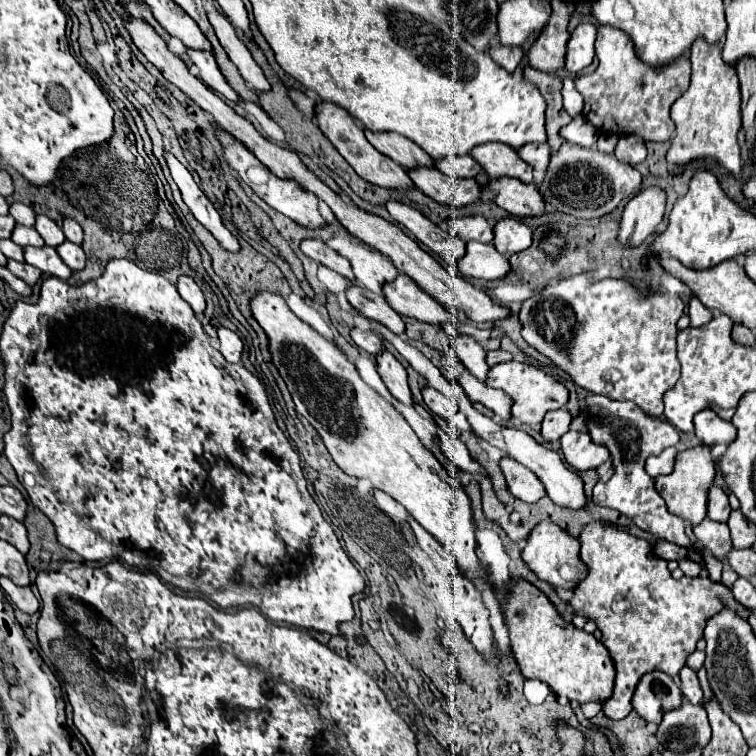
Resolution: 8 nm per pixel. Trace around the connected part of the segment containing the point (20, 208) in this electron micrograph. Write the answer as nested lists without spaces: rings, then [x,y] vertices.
[[[21,202],[11,204],[9,214],[17,220],[17,224],[23,224],[23,226],[33,226],[35,224],[35,210],[27,204],[21,204]]]

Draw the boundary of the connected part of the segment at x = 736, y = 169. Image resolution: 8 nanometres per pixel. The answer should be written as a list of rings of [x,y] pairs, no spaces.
[[[697,38],[690,48],[693,76],[687,92],[671,106],[671,120],[677,126],[667,160],[673,164],[687,164],[695,158],[715,158],[737,180],[741,180],[741,158],[737,132],[741,128],[741,92],[739,78],[733,66],[721,58],[721,46]]]

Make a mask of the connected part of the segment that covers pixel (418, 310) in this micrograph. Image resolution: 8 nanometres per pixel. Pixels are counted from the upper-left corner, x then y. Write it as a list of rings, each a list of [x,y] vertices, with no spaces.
[[[399,274],[393,282],[383,284],[383,294],[385,302],[401,316],[409,316],[427,324],[441,324],[451,320],[447,308],[441,306],[437,300],[433,300],[427,292],[423,292],[405,274]]]

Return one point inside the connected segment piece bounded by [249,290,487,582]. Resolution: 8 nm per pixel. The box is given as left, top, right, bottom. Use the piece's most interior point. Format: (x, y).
(368, 438)

